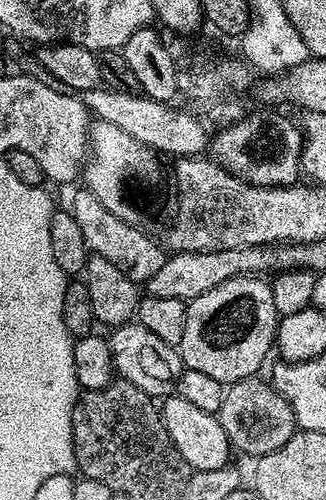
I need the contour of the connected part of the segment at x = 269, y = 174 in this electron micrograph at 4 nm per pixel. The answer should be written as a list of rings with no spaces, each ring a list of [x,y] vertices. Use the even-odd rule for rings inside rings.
[[[250,116],[227,124],[222,132],[213,133],[209,155],[226,172],[254,184],[257,188],[280,188],[299,179],[302,163],[302,130],[297,123],[280,116]],[[278,144],[278,152],[274,147]]]

